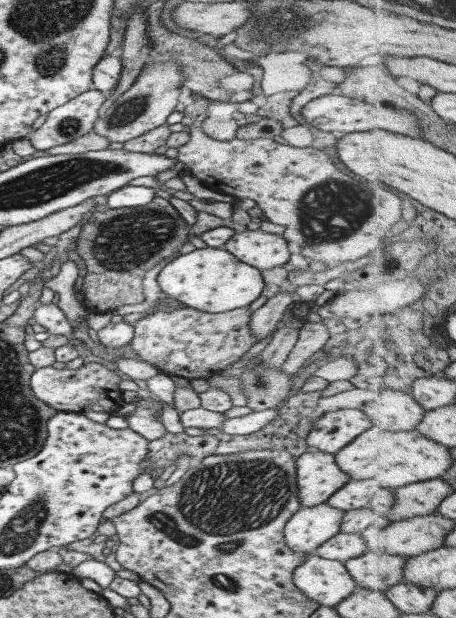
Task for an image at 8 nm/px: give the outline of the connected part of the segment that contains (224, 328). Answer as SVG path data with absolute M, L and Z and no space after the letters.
M248 306L228 313L201 312L188 307L173 311L148 311L131 319L134 335L129 344L138 359L154 365L158 372L188 380L210 378L212 373L219 373L238 362L254 345L255 339L248 331L250 315Z

